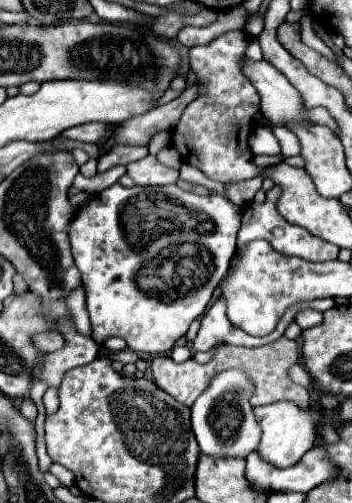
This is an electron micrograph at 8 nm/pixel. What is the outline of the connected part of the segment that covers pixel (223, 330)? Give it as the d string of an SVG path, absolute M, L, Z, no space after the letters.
M218 298L212 308L202 316L200 320L200 329L198 330L198 336L192 344L192 348L196 352L208 352L210 348L214 348L216 344L222 344L222 342L232 342L232 344L240 344L240 346L250 346L250 348L256 348L256 346L262 346L262 344L268 344L268 342L274 342L278 340L288 324L296 318L296 314L304 308L312 308L312 310L318 310L318 312L326 312L328 308L334 308L334 300L332 298L326 298L326 300L314 300L314 302L304 302L304 304L298 304L298 306L292 306L284 318L280 320L280 324L276 326L276 330L268 336L262 336L262 338L256 338L256 336L250 336L246 334L244 330L236 328L234 324L230 324L230 320L226 318L226 304Z

